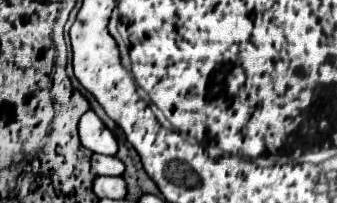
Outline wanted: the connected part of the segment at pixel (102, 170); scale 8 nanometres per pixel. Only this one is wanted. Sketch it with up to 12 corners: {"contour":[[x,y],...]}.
{"contour":[[94,154],[90,166],[96,174],[120,176],[124,164],[114,156]]}

